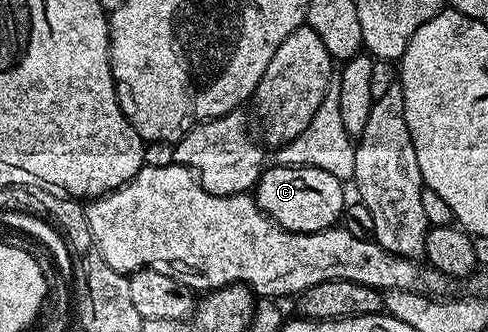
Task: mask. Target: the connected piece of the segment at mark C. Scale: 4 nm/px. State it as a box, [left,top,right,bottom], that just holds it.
[255,163,347,233]

